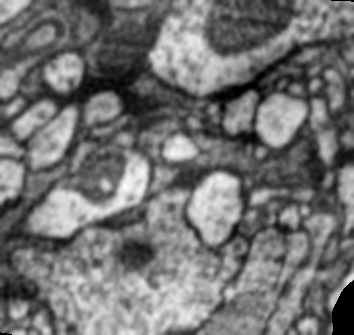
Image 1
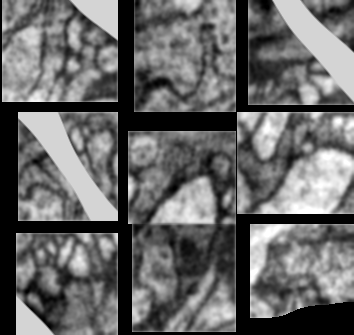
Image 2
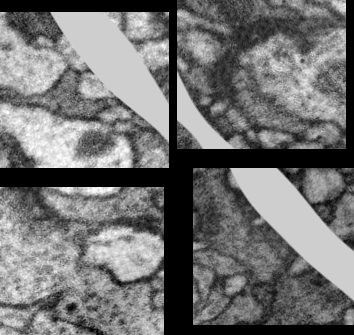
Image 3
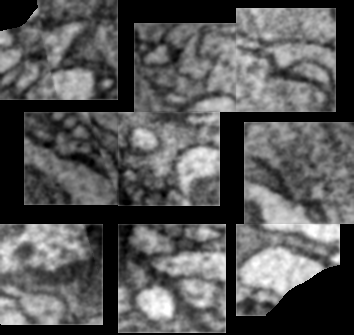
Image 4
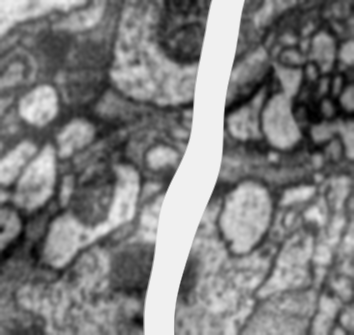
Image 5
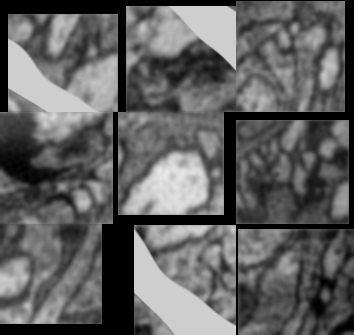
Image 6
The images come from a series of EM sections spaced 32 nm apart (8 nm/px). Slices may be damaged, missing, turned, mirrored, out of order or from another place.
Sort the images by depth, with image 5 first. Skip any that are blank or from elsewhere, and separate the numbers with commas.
5, 1, 4, 3, 2, 6

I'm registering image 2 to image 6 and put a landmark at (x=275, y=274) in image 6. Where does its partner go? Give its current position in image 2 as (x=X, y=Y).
(x=17, y=49)

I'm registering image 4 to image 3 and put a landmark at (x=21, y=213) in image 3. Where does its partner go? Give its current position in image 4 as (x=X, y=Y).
(x=307, y=174)

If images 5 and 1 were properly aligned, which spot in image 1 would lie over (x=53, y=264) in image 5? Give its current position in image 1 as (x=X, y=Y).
(x=52, y=232)

